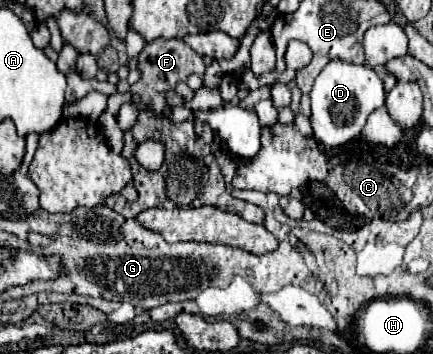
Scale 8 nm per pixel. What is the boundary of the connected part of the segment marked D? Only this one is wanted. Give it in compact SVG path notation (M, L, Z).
M329 60L321 74L315 78L311 96L311 128L313 136L325 146L341 146L359 138L367 116L385 104L385 86L381 76L365 64L351 64L343 60Z

